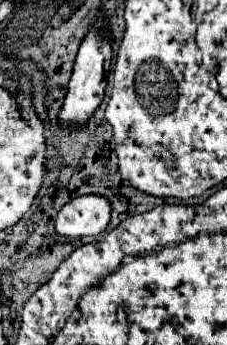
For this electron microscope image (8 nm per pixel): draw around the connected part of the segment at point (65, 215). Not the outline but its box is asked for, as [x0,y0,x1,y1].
[56,195,110,239]

